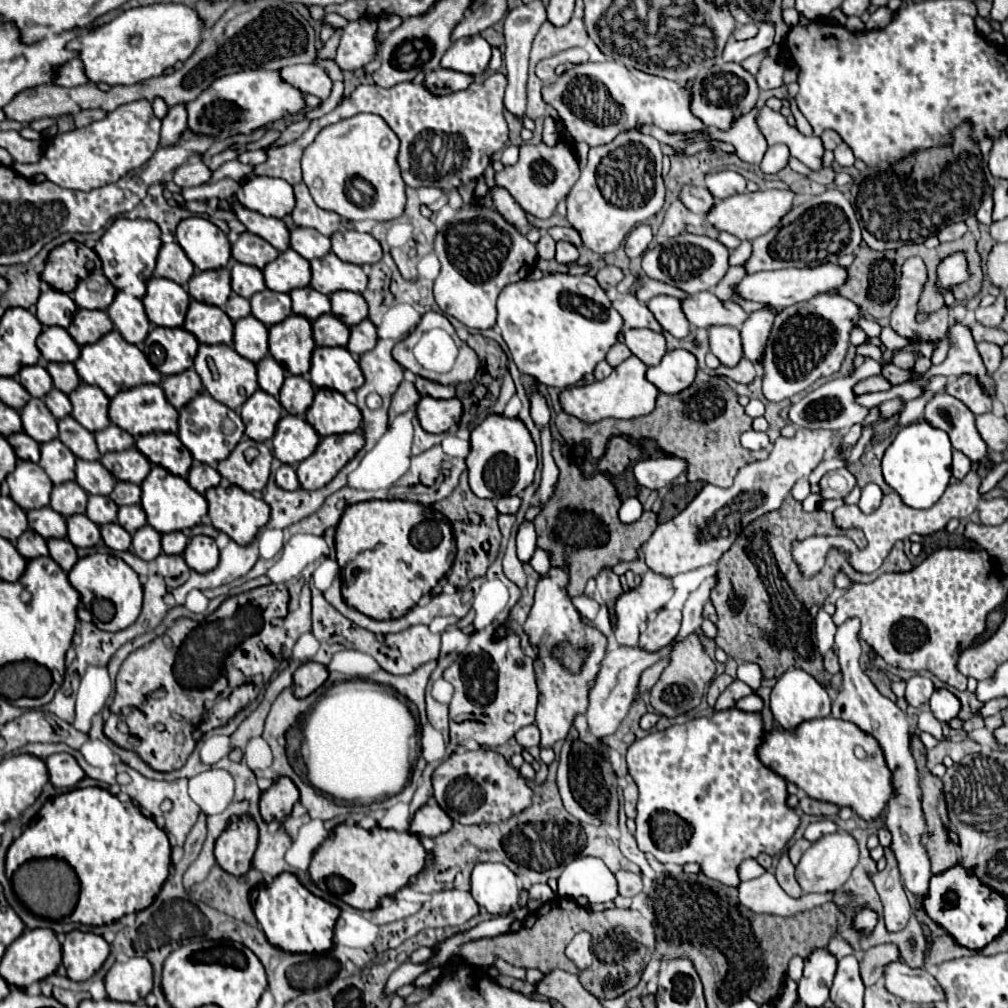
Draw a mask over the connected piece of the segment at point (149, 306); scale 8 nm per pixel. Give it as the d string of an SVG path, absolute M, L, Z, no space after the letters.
M153 277L147 283L147 295L143 297L143 305L153 325L169 329L183 327L185 313L189 309L189 295L181 285L169 279Z

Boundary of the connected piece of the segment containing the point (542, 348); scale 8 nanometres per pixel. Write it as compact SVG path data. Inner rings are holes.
M549 273L537 281L521 279L507 285L497 299L497 327L511 351L511 357L521 373L533 377L537 383L547 387L565 389L577 385L583 375L593 373L595 365L605 359L607 351L617 343L623 319L613 309L607 293L601 289L591 275L569 275L569 273Z

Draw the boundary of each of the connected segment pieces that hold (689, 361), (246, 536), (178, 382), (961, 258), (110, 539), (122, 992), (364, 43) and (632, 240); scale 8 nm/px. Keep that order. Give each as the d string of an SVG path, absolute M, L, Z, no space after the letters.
M685 349L667 351L659 365L647 369L647 381L653 383L661 393L677 395L691 387L697 373L697 359Z
M217 485L217 487L211 487L205 493L205 499L209 503L209 517L211 517L213 527L217 531L221 531L221 533L227 533L239 545L251 545L255 535L257 535L257 531L261 527L265 527L267 521L269 521L269 505L263 499L243 491L237 485Z
M187 369L187 371L179 373L179 375L165 377L161 387L163 387L169 403L173 407L177 407L177 409L187 405L195 395L199 395L203 391L201 377L197 375L195 369Z
M955 251L939 261L935 287L941 295L945 295L953 287L965 283L967 279L969 279L969 263L967 263L967 255L963 251Z
M109 523L101 527L101 537L105 545L113 551L127 551L131 547L131 535L117 523Z
M131 957L125 963L115 963L105 975L107 997L141 1005L153 989L153 969L147 959Z
M359 19L351 21L341 35L335 63L341 71L353 71L367 65L375 57L375 29L377 21Z
M637 225L629 233L629 237L625 241L625 253L629 257L639 257L649 247L651 237L653 237L653 233L651 233L651 227L649 225Z

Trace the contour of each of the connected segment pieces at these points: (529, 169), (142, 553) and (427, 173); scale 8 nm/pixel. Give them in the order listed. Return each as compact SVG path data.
M559 143L557 147L547 147L547 145L521 145L519 161L511 167L505 167L503 171L495 173L495 183L505 187L517 203L525 209L525 213L547 219L555 213L555 207L561 199L567 197L575 181L579 179L579 167L575 159L575 151Z
M151 525L141 527L141 531L133 535L133 549L135 555L143 561L155 559L157 555L161 555L161 533L157 533Z
M493 73L487 79L477 79L467 89L457 91L457 93L447 93L447 95L435 95L423 83L413 83L413 81L397 83L391 89L383 89L379 85L359 85L349 95L345 95L331 113L327 113L327 115L323 115L319 119L313 119L311 127L299 139L295 139L293 143L287 143L287 145L267 147L265 149L267 161L261 163L261 165L255 165L253 171L247 175L247 179L259 177L259 175L267 175L267 177L281 177L287 183L297 185L301 181L301 165L299 165L301 155L303 155L305 147L313 143L313 139L317 137L317 133L323 127L327 127L331 123L337 123L341 119L349 119L349 117L359 115L359 113L375 113L375 115L383 117L383 121L399 137L401 145L399 145L399 153L397 153L397 163L399 163L401 177L403 177L405 185L415 187L415 189L431 187L433 185L433 187L443 189L443 191L449 191L453 187L457 187L457 189L465 187L471 181L483 177L487 165L491 163L491 155L495 151L503 149L505 143L507 143L507 133L509 131L507 131L507 123L505 123L505 117L503 117L503 111L505 111L503 109L505 87L507 87L507 77L503 73Z

